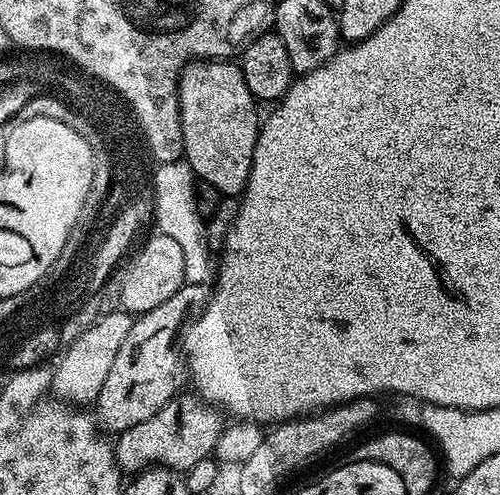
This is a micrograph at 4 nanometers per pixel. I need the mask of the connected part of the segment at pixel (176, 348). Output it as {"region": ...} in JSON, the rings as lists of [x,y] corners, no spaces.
{"region":[[[183,283],[164,305],[156,305],[156,309],[133,320],[128,337],[124,337],[124,345],[116,352],[113,371],[105,378],[96,402],[97,422],[107,432],[121,433],[132,425],[140,425],[140,421],[148,421],[148,417],[160,413],[160,409],[183,390],[188,367],[180,346],[180,332],[202,314],[211,298],[212,291],[207,284]]]}

